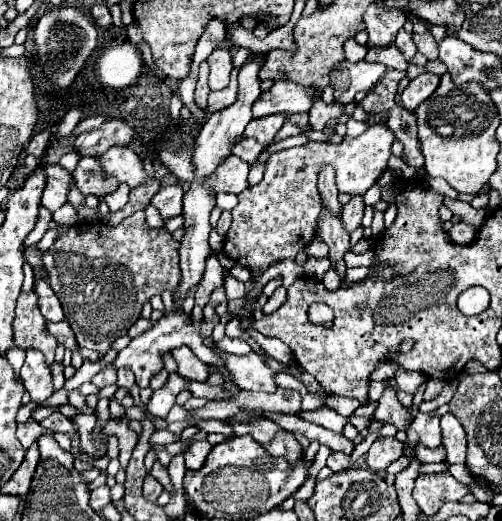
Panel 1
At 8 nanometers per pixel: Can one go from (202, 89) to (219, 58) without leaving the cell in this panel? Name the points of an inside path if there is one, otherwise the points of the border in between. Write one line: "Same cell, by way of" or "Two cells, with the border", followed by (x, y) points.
Two cells, with the border (206, 61), (208, 62), (210, 70), (210, 74), (208, 77), (208, 85), (211, 89), (211, 92)

